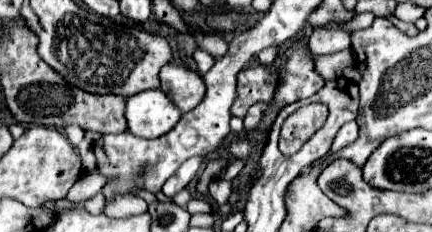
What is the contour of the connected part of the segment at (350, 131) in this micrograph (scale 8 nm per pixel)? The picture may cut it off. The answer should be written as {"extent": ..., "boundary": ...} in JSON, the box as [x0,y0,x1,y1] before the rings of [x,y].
{"extent":[331,121,359,153],"boundary":[[[349,121],[349,123],[345,123],[345,125],[339,129],[339,133],[335,135],[335,141],[333,141],[333,147],[331,147],[331,151],[335,153],[335,151],[343,149],[345,145],[353,143],[357,137],[359,137],[359,127],[357,127],[357,123],[355,123],[355,121]]]}

